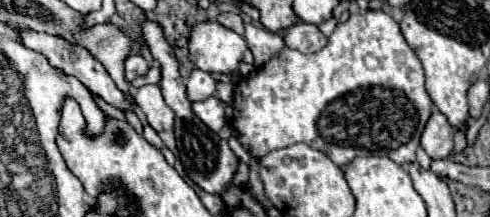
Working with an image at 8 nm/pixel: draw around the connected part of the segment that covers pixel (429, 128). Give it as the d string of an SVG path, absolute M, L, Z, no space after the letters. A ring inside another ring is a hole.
M433 108L433 114L425 124L421 146L431 158L447 158L453 152L453 126L449 126L449 120L437 108Z

